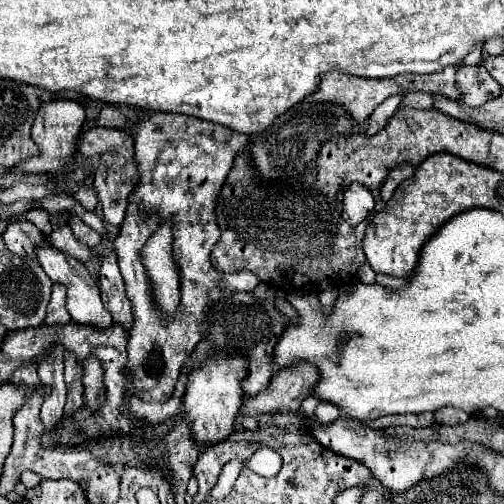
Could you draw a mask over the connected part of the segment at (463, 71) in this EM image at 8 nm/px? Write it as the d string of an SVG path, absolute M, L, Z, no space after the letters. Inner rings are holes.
M483 64L477 66L457 66L457 88L461 92L461 100L467 102L467 106L479 106L487 102L487 98L493 98L493 94L487 92L501 92L499 84L491 78L487 68Z

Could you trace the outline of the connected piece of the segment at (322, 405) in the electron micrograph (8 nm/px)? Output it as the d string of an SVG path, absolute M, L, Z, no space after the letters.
M319 402L317 410L315 410L315 416L317 416L319 420L323 420L323 422L333 422L335 418L341 416L341 410L339 410L339 406L335 406L333 402Z

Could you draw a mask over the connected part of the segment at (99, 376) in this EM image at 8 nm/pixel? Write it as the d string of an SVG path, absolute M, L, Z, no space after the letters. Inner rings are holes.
M87 358L83 384L85 384L85 398L91 398L91 402L95 402L95 398L99 398L99 386L103 386L103 370L99 362L95 362L95 358Z

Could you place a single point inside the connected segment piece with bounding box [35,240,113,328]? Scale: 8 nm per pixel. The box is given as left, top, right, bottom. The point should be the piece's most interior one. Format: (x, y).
(83, 302)

